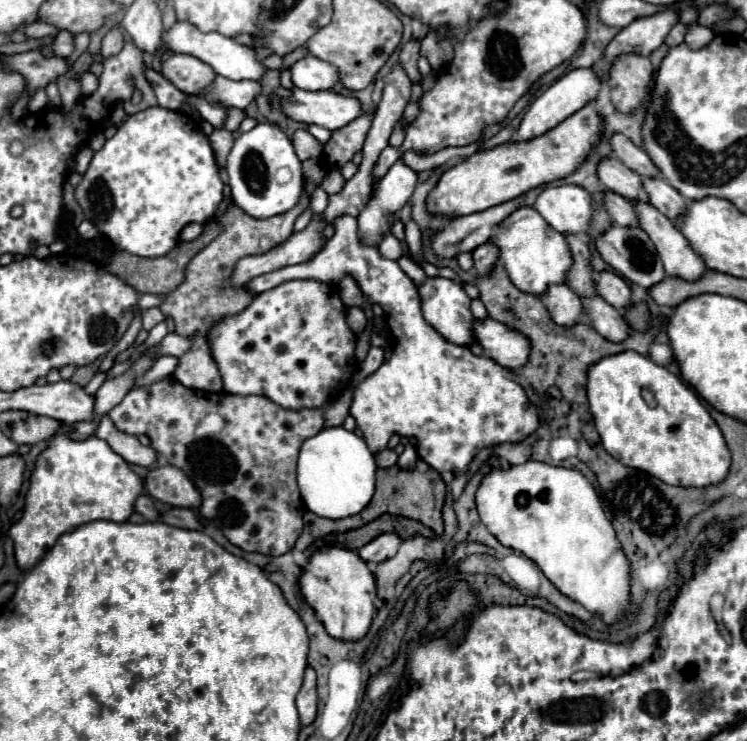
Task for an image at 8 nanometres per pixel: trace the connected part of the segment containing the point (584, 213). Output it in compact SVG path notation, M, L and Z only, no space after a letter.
M547 187L539 193L535 209L555 231L563 235L577 235L589 231L593 205L589 191L585 191L583 187Z

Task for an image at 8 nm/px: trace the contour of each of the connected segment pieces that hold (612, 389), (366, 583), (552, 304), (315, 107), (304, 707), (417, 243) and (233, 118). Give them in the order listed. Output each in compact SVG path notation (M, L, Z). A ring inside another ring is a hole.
M635 351L601 359L589 369L589 407L603 447L627 467L641 469L667 485L709 487L721 483L731 467L731 451L697 393L665 367ZM649 389L657 405L649 407L641 391Z
M325 547L313 553L309 565L303 569L301 575L301 591L305 601L315 609L317 619L325 625L327 633L333 639L361 641L369 633L377 611L377 583L367 563L355 551L341 547Z
M565 283L557 287L549 287L549 295L545 295L545 305L551 315L551 319L557 325L573 327L583 321L585 315L585 303L583 299Z
M293 89L293 99L283 99L281 109L287 117L301 123L315 123L329 131L341 129L363 113L357 97L335 91Z
M307 667L305 683L297 695L297 709L301 717L301 725L311 725L317 715L317 691L315 691L315 671Z
M411 219L404 225L405 229L405 241L409 245L409 253L411 257L417 261L417 263L423 263L423 251L421 251L421 245L423 245L423 239L421 239L421 231L418 224Z
M229 109L227 113L227 121L225 121L225 129L229 131L237 131L239 129L239 123L245 119L243 111L241 109Z

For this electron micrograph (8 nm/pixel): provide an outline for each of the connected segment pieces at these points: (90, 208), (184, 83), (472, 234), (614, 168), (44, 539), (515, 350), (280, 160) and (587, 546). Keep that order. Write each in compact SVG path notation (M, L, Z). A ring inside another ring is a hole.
M163 107L139 111L117 129L117 133L95 151L83 181L75 189L75 199L89 219L117 249L139 257L167 255L179 241L179 233L189 223L207 223L223 199L223 183L209 139L197 119Z
M171 55L163 61L163 77L167 77L177 89L191 95L201 95L215 81L215 71L193 55Z
M523 197L505 201L479 213L455 217L431 237L431 247L439 257L455 257L461 251L473 251L489 241L489 233L493 233L495 227L519 207L525 207Z
M617 157L603 159L597 167L597 173L599 173L601 183L609 191L613 191L629 201L643 201L643 203L649 201L649 195L643 187L643 179L635 171L625 167Z
M63 425L51 439L51 445L39 455L27 491L25 513L9 529L21 571L33 569L41 561L41 555L45 555L61 535L71 533L85 523L97 519L115 523L127 521L135 511L137 497L143 493L143 481L105 441L97 437L73 441L65 435L67 429L69 427Z
M491 317L475 321L475 339L481 343L485 355L501 367L517 371L529 361L529 337L503 323L497 323Z
M257 123L251 131L241 133L235 139L235 145L227 157L227 173L229 173L229 187L231 187L233 203L237 203L237 207L241 207L247 215L255 219L269 219L269 217L281 215L293 209L301 201L301 193L303 193L301 161L295 155L291 139L273 123Z
M527 461L507 471L491 471L479 485L477 509L483 525L497 541L525 557L529 557L545 577L571 601L583 605L589 613L597 613L603 623L611 625L623 619L631 607L631 565L617 539L613 523L607 519L601 499L591 481L575 469L553 467L539 461Z

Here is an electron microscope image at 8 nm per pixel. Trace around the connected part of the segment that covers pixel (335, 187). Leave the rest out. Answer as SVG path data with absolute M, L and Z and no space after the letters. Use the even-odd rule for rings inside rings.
M331 169L331 171L325 175L325 179L323 179L321 187L323 187L329 195L333 195L333 193L339 193L339 191L341 191L343 183L345 183L345 179L341 177L339 169Z

